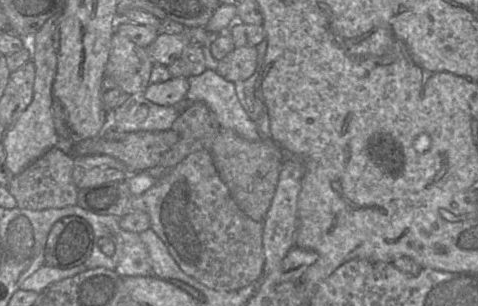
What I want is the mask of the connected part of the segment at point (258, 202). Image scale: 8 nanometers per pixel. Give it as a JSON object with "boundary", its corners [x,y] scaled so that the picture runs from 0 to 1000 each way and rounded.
{"boundary":[[[460,415],[439,487],[446,536],[483,644],[519,709],[548,725],[575,634],[594,493],[569,458],[515,458],[492,428]]]}

